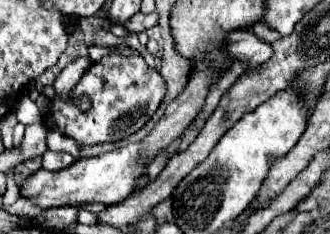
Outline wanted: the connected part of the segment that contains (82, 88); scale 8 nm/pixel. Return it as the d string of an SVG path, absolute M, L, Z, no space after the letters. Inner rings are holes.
M133 51L131 55L121 53L109 53L101 57L97 63L93 63L79 83L71 89L69 99L55 97L51 99L43 119L47 129L59 131L71 139L77 141L79 147L85 145L97 145L97 143L113 143L127 139L135 131L139 131L157 111L161 99L165 97L165 81L159 75L159 71L151 69L143 55L139 51ZM87 95L91 97L91 111L83 113L73 103L75 97Z

